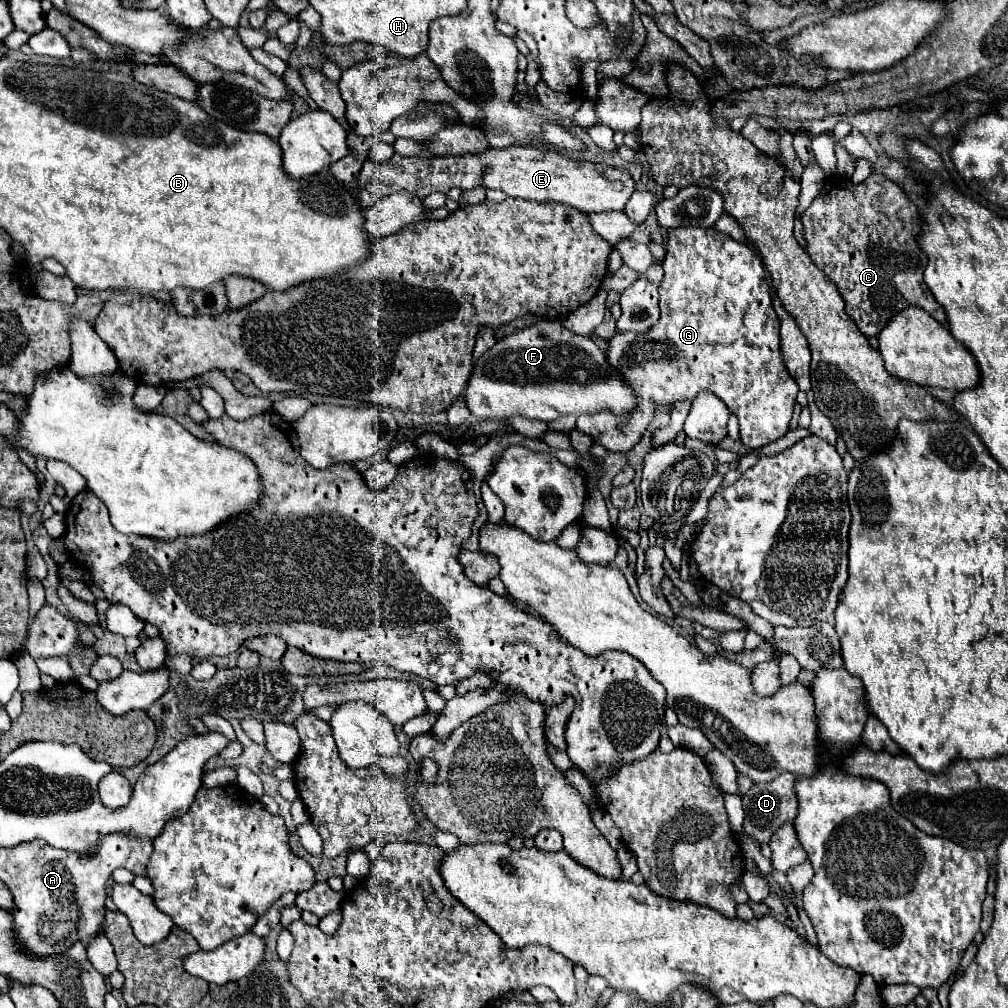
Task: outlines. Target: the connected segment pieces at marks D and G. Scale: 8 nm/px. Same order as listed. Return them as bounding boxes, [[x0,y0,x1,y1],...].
[[741,773,797,845],[577,227,799,453]]

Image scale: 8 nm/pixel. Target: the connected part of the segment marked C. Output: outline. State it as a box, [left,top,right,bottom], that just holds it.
[803,173,947,337]

